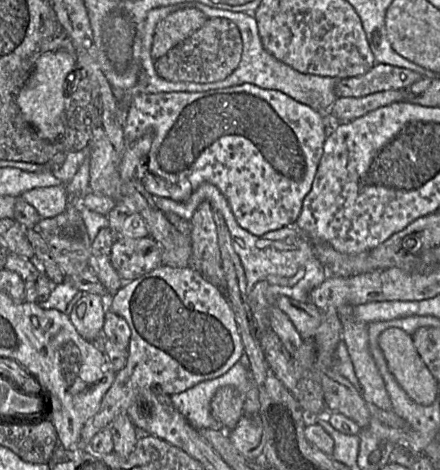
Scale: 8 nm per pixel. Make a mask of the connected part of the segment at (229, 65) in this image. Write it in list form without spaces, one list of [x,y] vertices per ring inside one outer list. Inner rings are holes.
[[[210,18],[192,35],[155,60],[157,74],[170,82],[211,83],[225,79],[238,66],[242,40],[237,26],[225,18]]]

